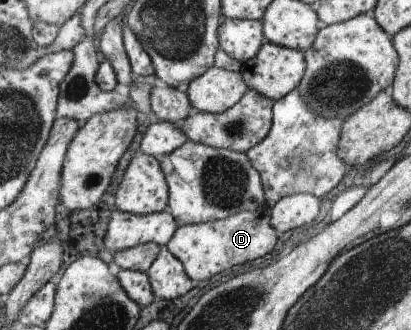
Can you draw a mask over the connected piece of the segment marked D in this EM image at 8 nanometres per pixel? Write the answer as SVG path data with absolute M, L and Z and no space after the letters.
M266 204L262 208L239 212L227 219L179 227L167 247L183 262L192 280L206 282L228 268L270 254L276 248L276 244L278 232L272 226L272 209Z

